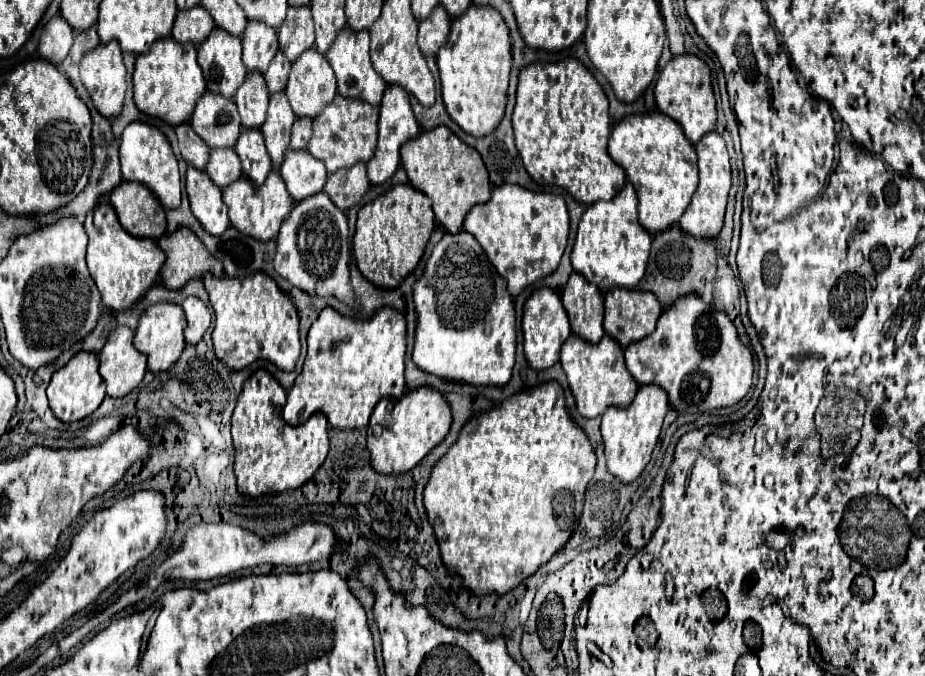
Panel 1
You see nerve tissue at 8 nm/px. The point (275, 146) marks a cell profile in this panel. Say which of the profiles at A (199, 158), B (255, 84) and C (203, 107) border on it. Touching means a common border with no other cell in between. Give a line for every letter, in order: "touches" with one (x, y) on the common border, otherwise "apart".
A: apart
B: touches (266, 111)
C: apart

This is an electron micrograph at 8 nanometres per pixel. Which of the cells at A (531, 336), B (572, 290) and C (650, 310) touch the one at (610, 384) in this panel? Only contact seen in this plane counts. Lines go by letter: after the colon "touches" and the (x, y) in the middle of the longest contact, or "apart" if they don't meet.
A: touches (560, 347)
B: touches (586, 338)
C: touches (615, 340)

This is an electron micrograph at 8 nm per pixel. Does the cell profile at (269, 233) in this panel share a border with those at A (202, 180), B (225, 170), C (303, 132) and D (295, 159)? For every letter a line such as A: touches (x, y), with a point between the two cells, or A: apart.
A: touches (226, 207)
B: touches (232, 182)
C: apart
D: touches (286, 186)

